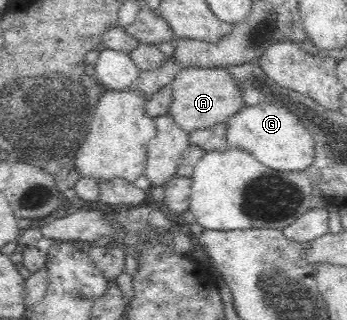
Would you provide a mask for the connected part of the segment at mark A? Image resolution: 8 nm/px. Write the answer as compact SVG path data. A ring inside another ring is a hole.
M187 67L177 75L177 78L171 83L172 103L169 108L168 115L183 129L188 135L193 131L201 131L201 129L211 129L215 125L226 124L235 113L239 113L244 106L242 89L234 79L230 71L230 67L209 67L202 69L201 67Z

